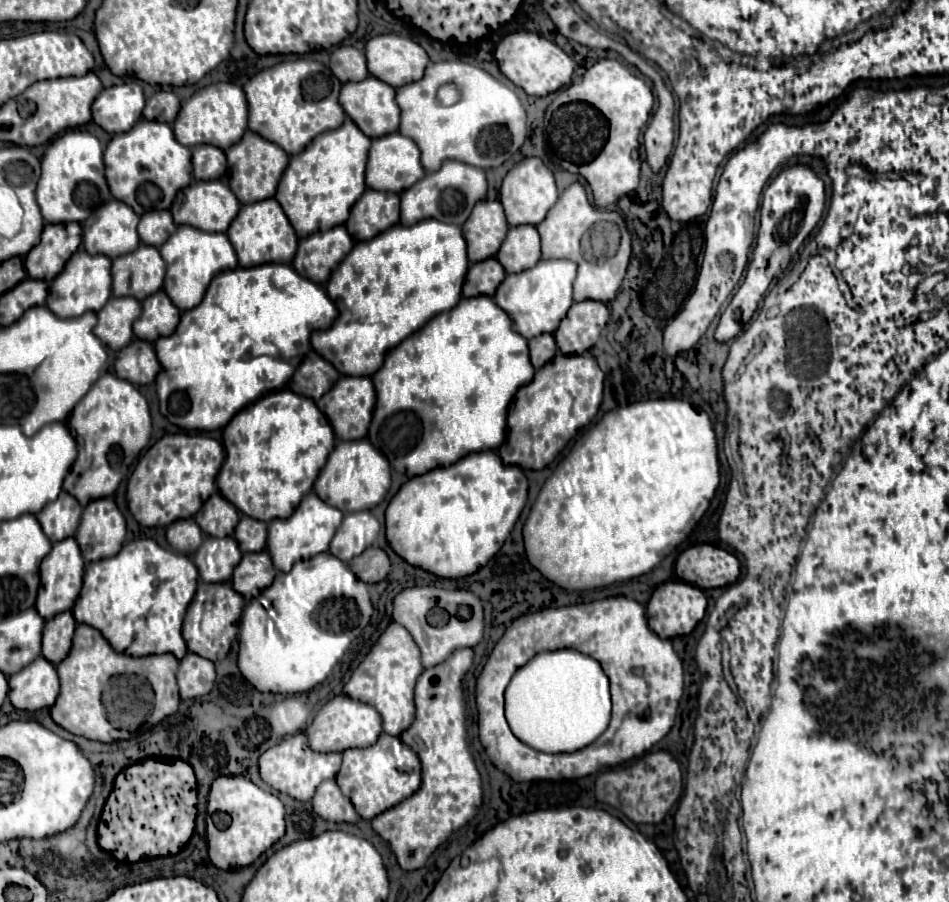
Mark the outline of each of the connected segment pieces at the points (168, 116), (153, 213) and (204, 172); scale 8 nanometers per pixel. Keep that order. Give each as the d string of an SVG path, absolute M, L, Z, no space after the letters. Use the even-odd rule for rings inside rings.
M156 92L144 108L144 118L154 122L166 122L172 124L176 114L180 110L180 100L172 92Z
M150 210L148 214L144 214L140 218L140 224L138 224L140 240L144 244L156 246L156 248L162 246L174 230L176 230L176 226L174 226L168 210Z
M194 146L192 148L192 174L194 180L218 180L226 174L228 164L222 150L216 146Z

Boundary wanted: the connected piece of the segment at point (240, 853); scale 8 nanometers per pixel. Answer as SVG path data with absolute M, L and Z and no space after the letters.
M224 776L212 782L208 814L214 814L218 810L232 816L232 824L226 830L216 830L216 826L208 826L208 856L212 864L222 870L240 870L250 866L286 832L284 804L274 794L260 790L252 780L244 776Z

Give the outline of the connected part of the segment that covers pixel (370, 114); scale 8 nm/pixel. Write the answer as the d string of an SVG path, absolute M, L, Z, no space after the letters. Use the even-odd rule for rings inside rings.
M368 76L362 82L346 82L340 90L340 104L344 106L344 112L350 116L350 120L356 122L364 134L368 134L368 138L380 138L384 134L396 132L400 124L400 108L394 100L394 94L396 90L392 86Z

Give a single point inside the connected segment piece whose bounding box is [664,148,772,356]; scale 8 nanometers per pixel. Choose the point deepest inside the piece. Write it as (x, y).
(729, 234)

